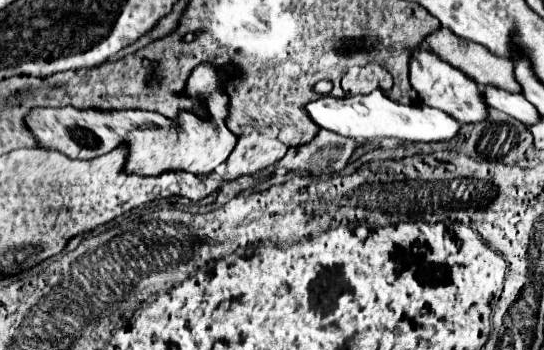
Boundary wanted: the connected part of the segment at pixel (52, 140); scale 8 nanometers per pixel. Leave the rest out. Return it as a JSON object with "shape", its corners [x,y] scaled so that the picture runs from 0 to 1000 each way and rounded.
{"shape":[[[61,306],[53,329],[46,329],[46,357],[61,386],[68,426],[108,431],[131,454],[171,454],[200,437],[219,409],[233,409],[241,426],[233,489],[252,500],[296,500],[300,489],[381,500],[399,471],[417,460],[436,403],[414,351],[369,346],[347,317],[333,317],[325,346],[314,346],[278,317]]]}

